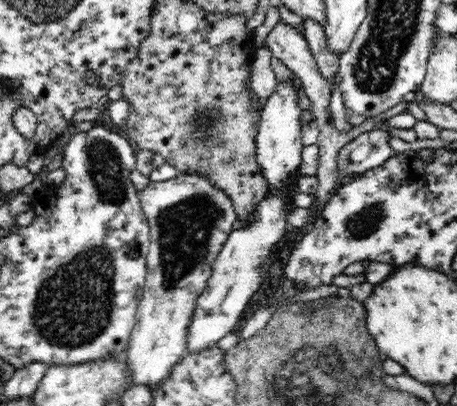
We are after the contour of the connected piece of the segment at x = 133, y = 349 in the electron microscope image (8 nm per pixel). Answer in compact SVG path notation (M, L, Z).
M179 172L175 178L149 182L145 189L137 193L137 196L150 225L150 244L146 257L147 278L143 286L144 292L139 302L139 309L136 311L137 321L125 351L125 360L130 375L129 387L146 385L154 388L168 377L172 367L183 355L187 355L186 333L197 305L197 298L203 293L213 273L215 258L232 232L233 223L238 219L229 196L201 175Z

